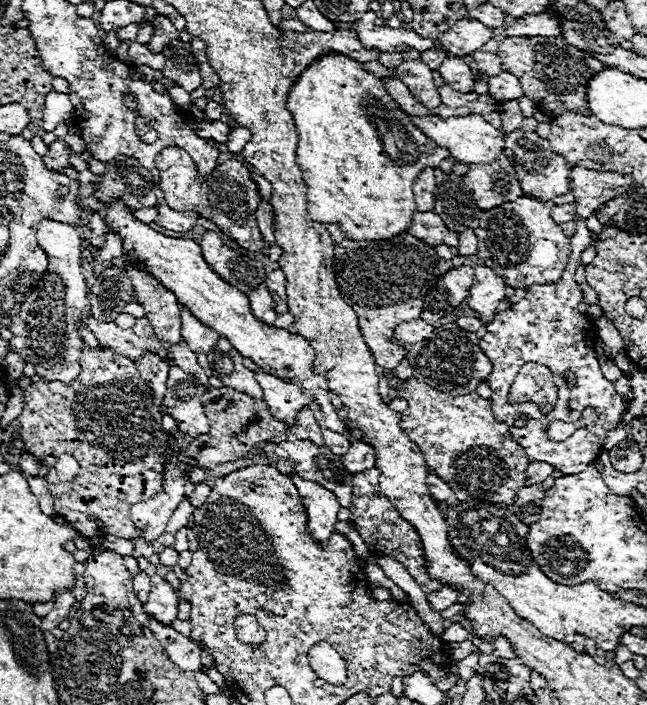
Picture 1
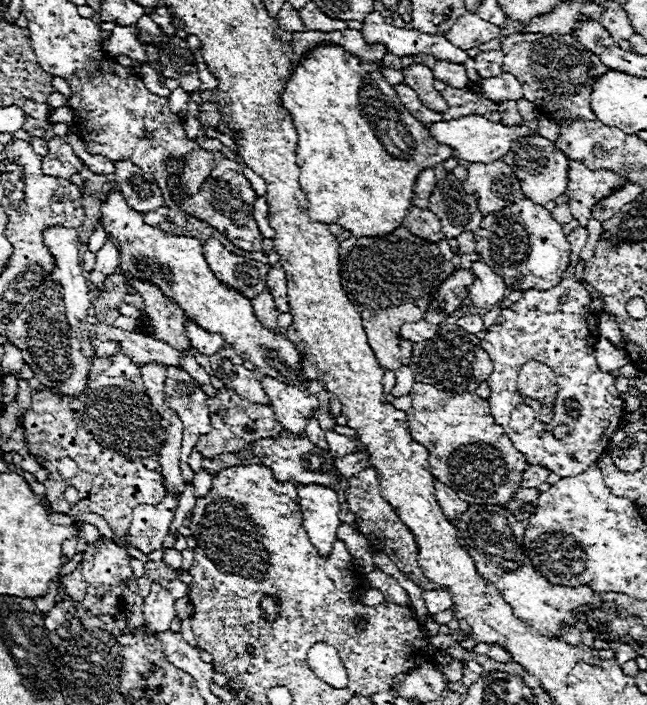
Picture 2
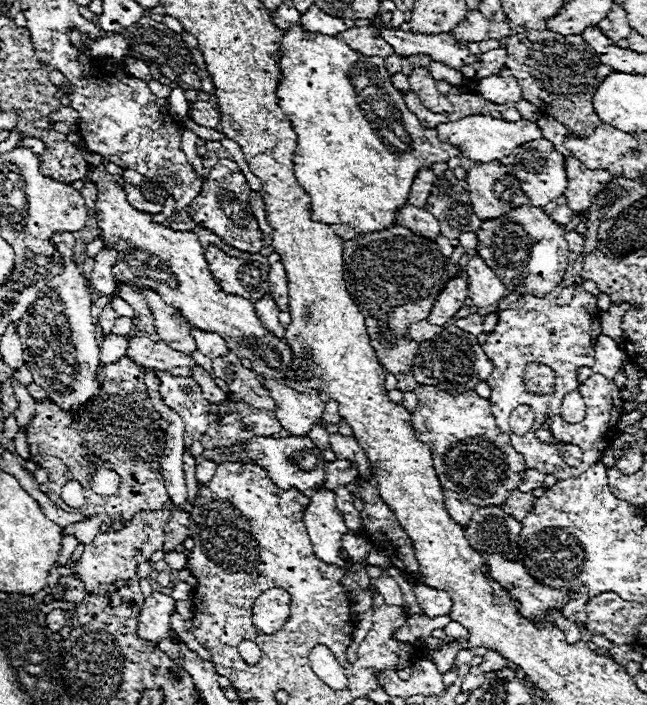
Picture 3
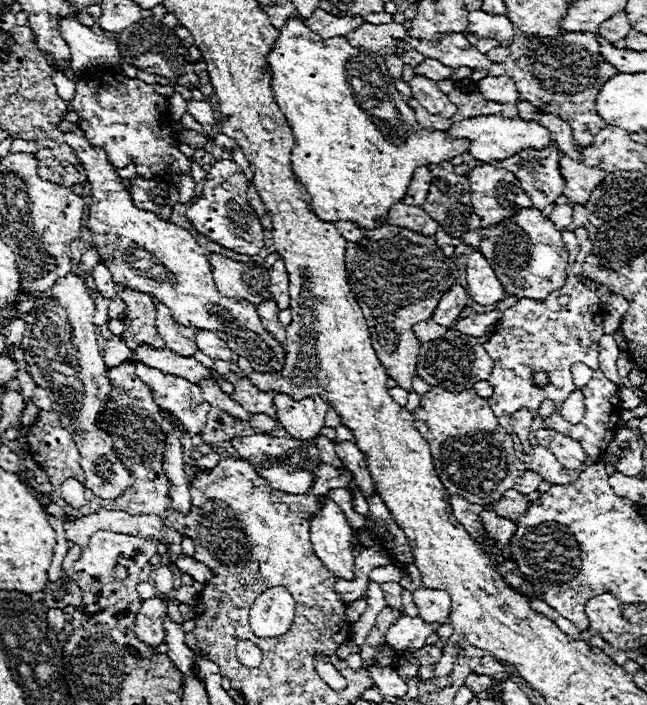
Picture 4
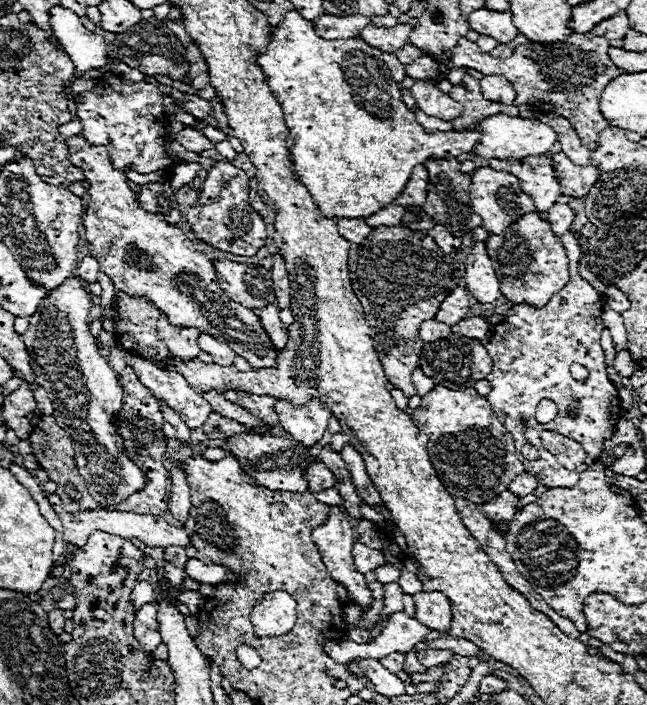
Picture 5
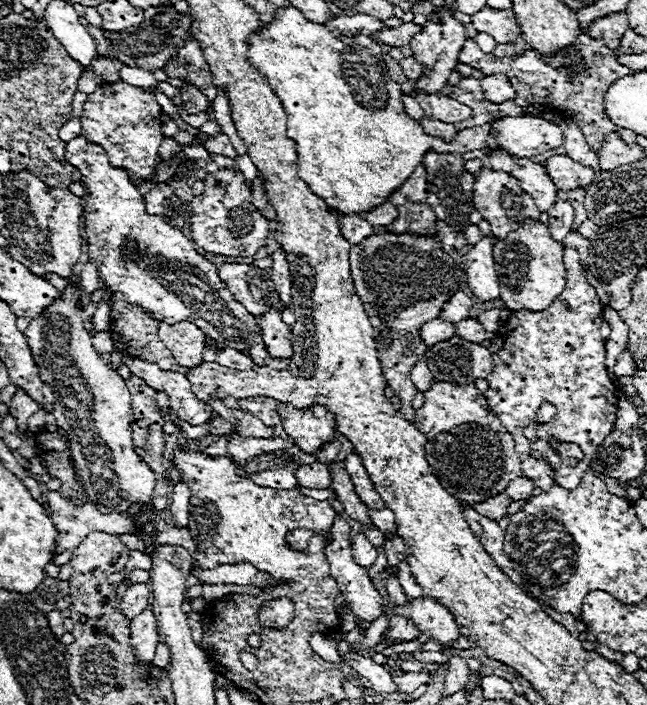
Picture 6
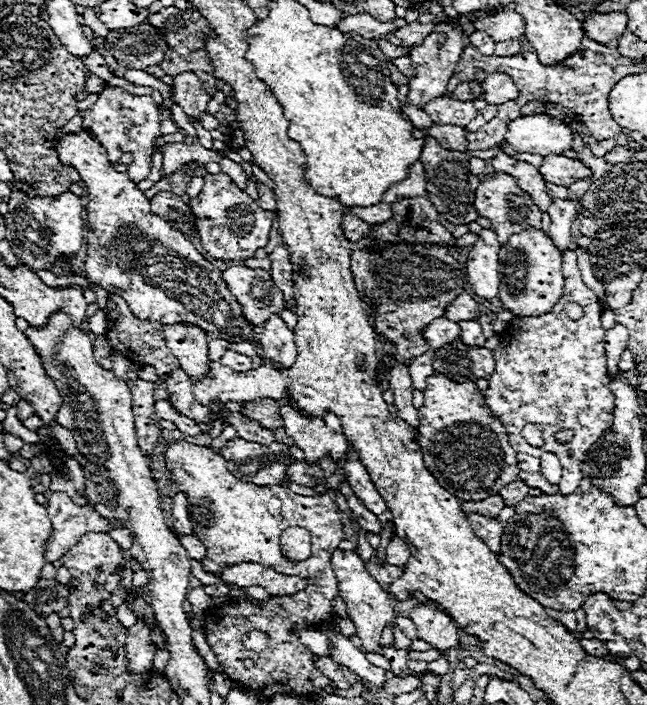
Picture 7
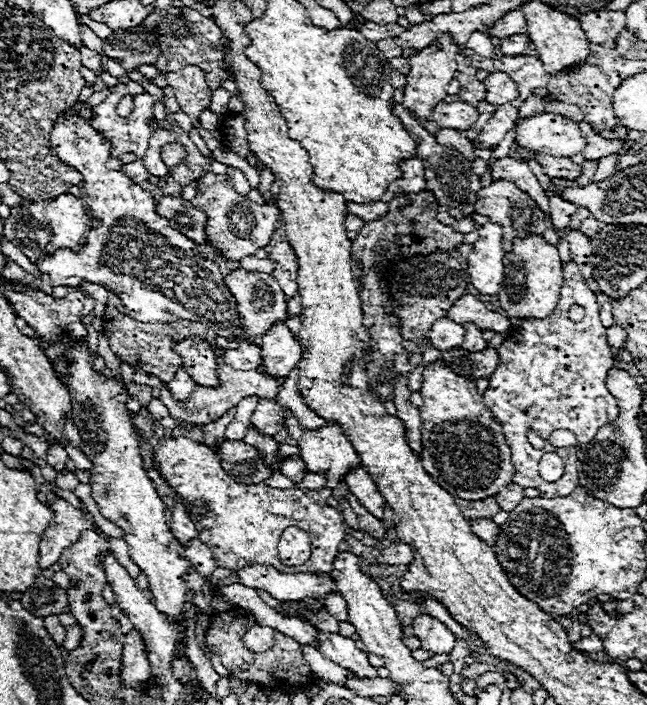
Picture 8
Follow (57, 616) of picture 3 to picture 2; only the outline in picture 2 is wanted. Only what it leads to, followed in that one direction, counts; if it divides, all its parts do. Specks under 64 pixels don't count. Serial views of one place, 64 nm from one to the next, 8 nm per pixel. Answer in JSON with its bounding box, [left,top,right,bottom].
[44,598,74,632]

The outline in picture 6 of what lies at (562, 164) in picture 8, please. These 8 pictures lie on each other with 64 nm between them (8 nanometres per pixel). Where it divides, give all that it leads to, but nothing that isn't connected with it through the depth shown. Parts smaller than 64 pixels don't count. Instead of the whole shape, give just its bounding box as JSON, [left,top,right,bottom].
[544,154,596,190]

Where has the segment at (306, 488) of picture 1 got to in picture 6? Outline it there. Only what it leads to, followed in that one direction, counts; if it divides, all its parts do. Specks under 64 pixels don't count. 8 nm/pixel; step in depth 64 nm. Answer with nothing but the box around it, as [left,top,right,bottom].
[326,514,386,630]

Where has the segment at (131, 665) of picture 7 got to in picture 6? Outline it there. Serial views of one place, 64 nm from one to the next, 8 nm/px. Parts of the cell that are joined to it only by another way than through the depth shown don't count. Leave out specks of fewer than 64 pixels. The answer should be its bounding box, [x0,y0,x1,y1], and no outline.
[130,608,160,662]

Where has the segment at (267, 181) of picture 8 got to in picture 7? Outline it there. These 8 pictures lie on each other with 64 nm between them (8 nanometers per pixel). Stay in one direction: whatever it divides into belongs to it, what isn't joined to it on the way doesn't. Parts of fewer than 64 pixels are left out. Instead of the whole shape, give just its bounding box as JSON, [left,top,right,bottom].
[258,184,276,210]

